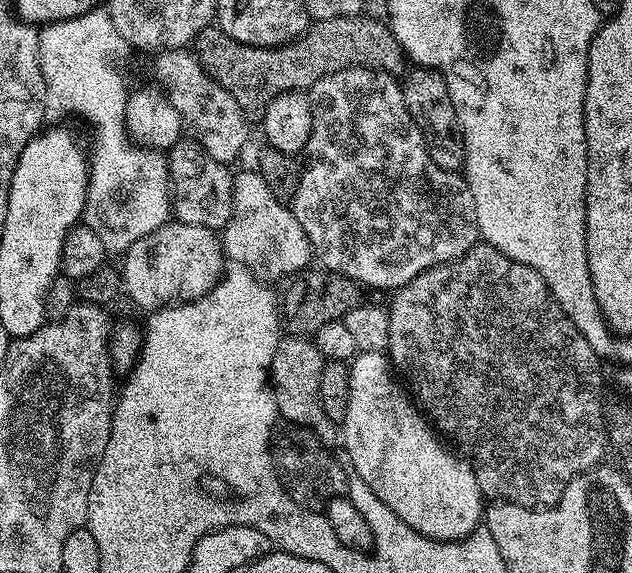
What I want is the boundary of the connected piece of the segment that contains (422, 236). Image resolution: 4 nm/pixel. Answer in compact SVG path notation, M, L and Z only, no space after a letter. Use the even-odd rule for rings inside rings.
M351 66L342 72L322 76L322 80L318 80L318 84L312 86L308 99L312 109L312 131L310 132L310 140L302 151L298 192L292 197L290 209L298 220L298 224L302 224L302 232L306 232L312 245L313 255L318 259L318 262L320 258L319 265L323 269L334 274L345 274L364 288L373 286L376 290L395 292L410 280L414 280L414 276L418 276L435 266L441 266L444 262L452 262L455 258L460 258L469 248L477 245L480 229L476 219L474 196L470 196L468 181L457 171L438 168L438 164L434 164L434 160L430 160L428 145L424 143L424 137L418 124L414 124L414 120L406 108L401 83L393 75L388 74L385 70Z

